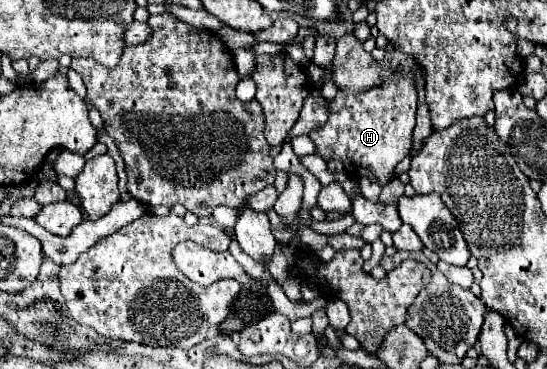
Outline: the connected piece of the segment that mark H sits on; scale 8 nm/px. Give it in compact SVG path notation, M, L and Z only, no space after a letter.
M388 74L384 78L386 82L382 86L376 86L368 92L338 92L338 96L328 102L330 106L330 118L320 128L310 132L310 138L316 144L316 150L322 158L340 158L344 162L344 170L352 178L368 176L372 182L378 182L384 186L392 180L396 164L410 152L412 148L412 130L414 130L414 116L416 116L416 88L414 88L414 76L412 74Z

